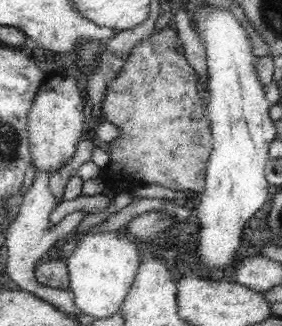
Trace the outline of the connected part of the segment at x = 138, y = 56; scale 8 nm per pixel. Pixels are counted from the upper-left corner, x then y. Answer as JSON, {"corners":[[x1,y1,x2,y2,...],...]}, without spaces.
{"corners":[[167,26,160,32,155,31,149,38,133,46,119,74,106,84,100,118,118,128,118,137,106,147,110,161,105,166,105,178,102,180,107,189,121,187,133,190,137,186,159,184,174,191,187,191,200,196,205,188,206,166,213,148,213,137,204,103,198,93,197,73,184,53,175,49,178,44,175,29]]}

